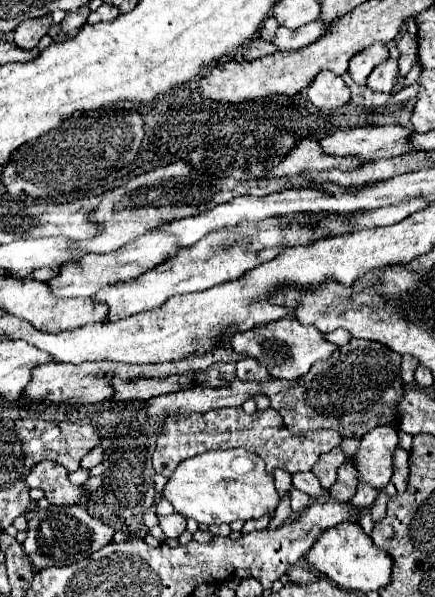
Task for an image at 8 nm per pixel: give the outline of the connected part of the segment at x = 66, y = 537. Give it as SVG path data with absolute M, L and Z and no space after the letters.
M48 507L36 511L28 521L28 535L22 543L24 553L28 555L32 567L36 571L46 567L64 567L78 563L90 557L94 551L102 549L106 543L112 541L114 529L104 525L102 521L90 517L84 507Z

